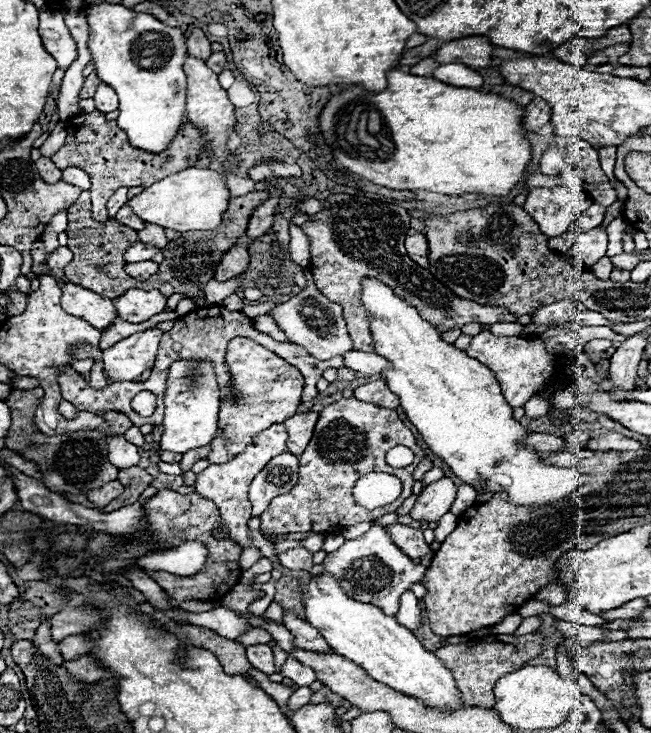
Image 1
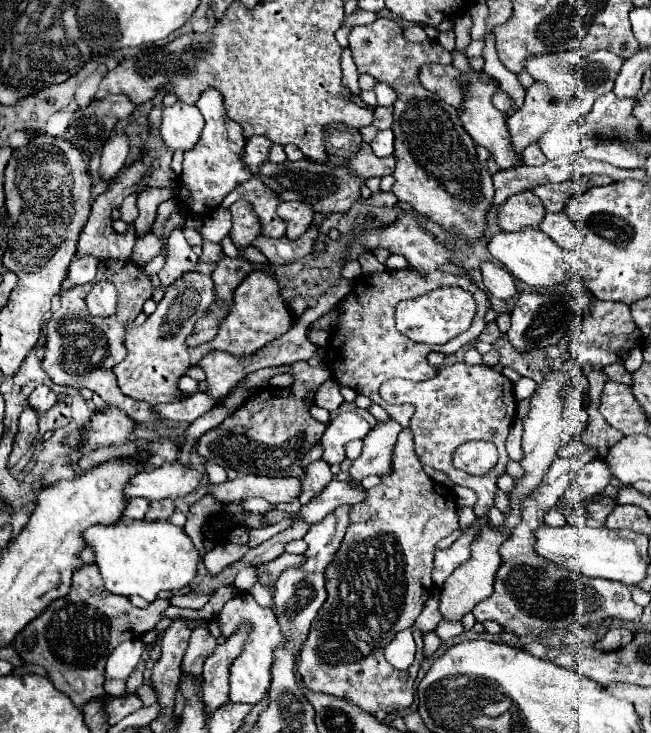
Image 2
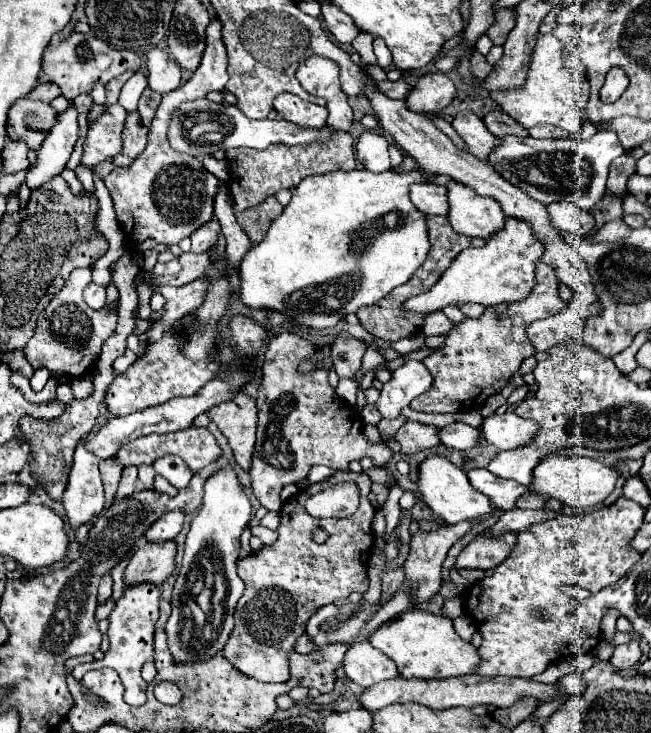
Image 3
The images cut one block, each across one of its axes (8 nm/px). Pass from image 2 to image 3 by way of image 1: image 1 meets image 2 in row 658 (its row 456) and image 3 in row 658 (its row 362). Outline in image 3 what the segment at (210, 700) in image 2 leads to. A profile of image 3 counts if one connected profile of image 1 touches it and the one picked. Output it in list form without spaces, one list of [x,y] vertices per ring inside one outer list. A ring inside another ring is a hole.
[[[334,472],[330,478],[326,478],[324,482],[316,482],[310,484],[308,488],[300,490],[298,494],[294,494],[292,498],[288,498],[282,504],[280,510],[280,526],[278,526],[278,540],[270,546],[262,546],[258,552],[248,554],[244,560],[238,562],[238,576],[244,580],[246,590],[244,596],[240,598],[240,602],[236,604],[236,626],[234,632],[230,634],[230,640],[224,646],[224,656],[244,674],[254,676],[262,682],[286,682],[290,680],[290,664],[288,664],[288,654],[294,652],[294,644],[296,640],[306,632],[306,624],[308,620],[322,608],[332,604],[336,598],[346,598],[352,592],[366,592],[368,590],[368,558],[370,558],[370,550],[374,546],[374,532],[372,532],[372,518],[376,508],[370,504],[368,494],[370,494],[370,486],[372,480],[368,478],[366,472]],[[338,480],[354,480],[360,488],[360,506],[358,512],[348,516],[348,518],[312,518],[304,504],[308,500],[308,496],[320,492],[322,488],[328,488],[330,484],[336,484]],[[314,528],[324,528],[328,530],[330,538],[324,544],[316,544],[312,540],[312,532]]]

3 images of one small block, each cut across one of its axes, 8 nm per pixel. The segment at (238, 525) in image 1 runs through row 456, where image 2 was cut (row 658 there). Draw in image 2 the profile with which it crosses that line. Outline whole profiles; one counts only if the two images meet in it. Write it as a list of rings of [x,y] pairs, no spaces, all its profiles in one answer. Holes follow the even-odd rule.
[[[238,592],[232,600],[224,604],[222,612],[218,614],[218,626],[224,638],[230,638],[234,632],[238,632],[240,624],[250,624],[250,636],[246,638],[240,656],[230,666],[230,702],[256,704],[266,696],[266,690],[270,686],[270,666],[274,662],[272,652],[276,646],[284,644],[284,638],[272,608],[258,606],[256,600],[246,592]]]

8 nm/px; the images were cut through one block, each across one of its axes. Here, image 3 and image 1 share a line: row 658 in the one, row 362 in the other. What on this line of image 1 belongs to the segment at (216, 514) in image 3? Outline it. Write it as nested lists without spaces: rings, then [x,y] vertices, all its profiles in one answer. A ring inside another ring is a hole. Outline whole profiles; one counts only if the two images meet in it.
[[[176,360],[168,372],[164,404],[166,414],[162,422],[164,424],[164,436],[160,442],[162,450],[184,454],[188,450],[210,444],[218,430],[218,410],[220,410],[220,390],[216,384],[212,364],[200,360]]]

